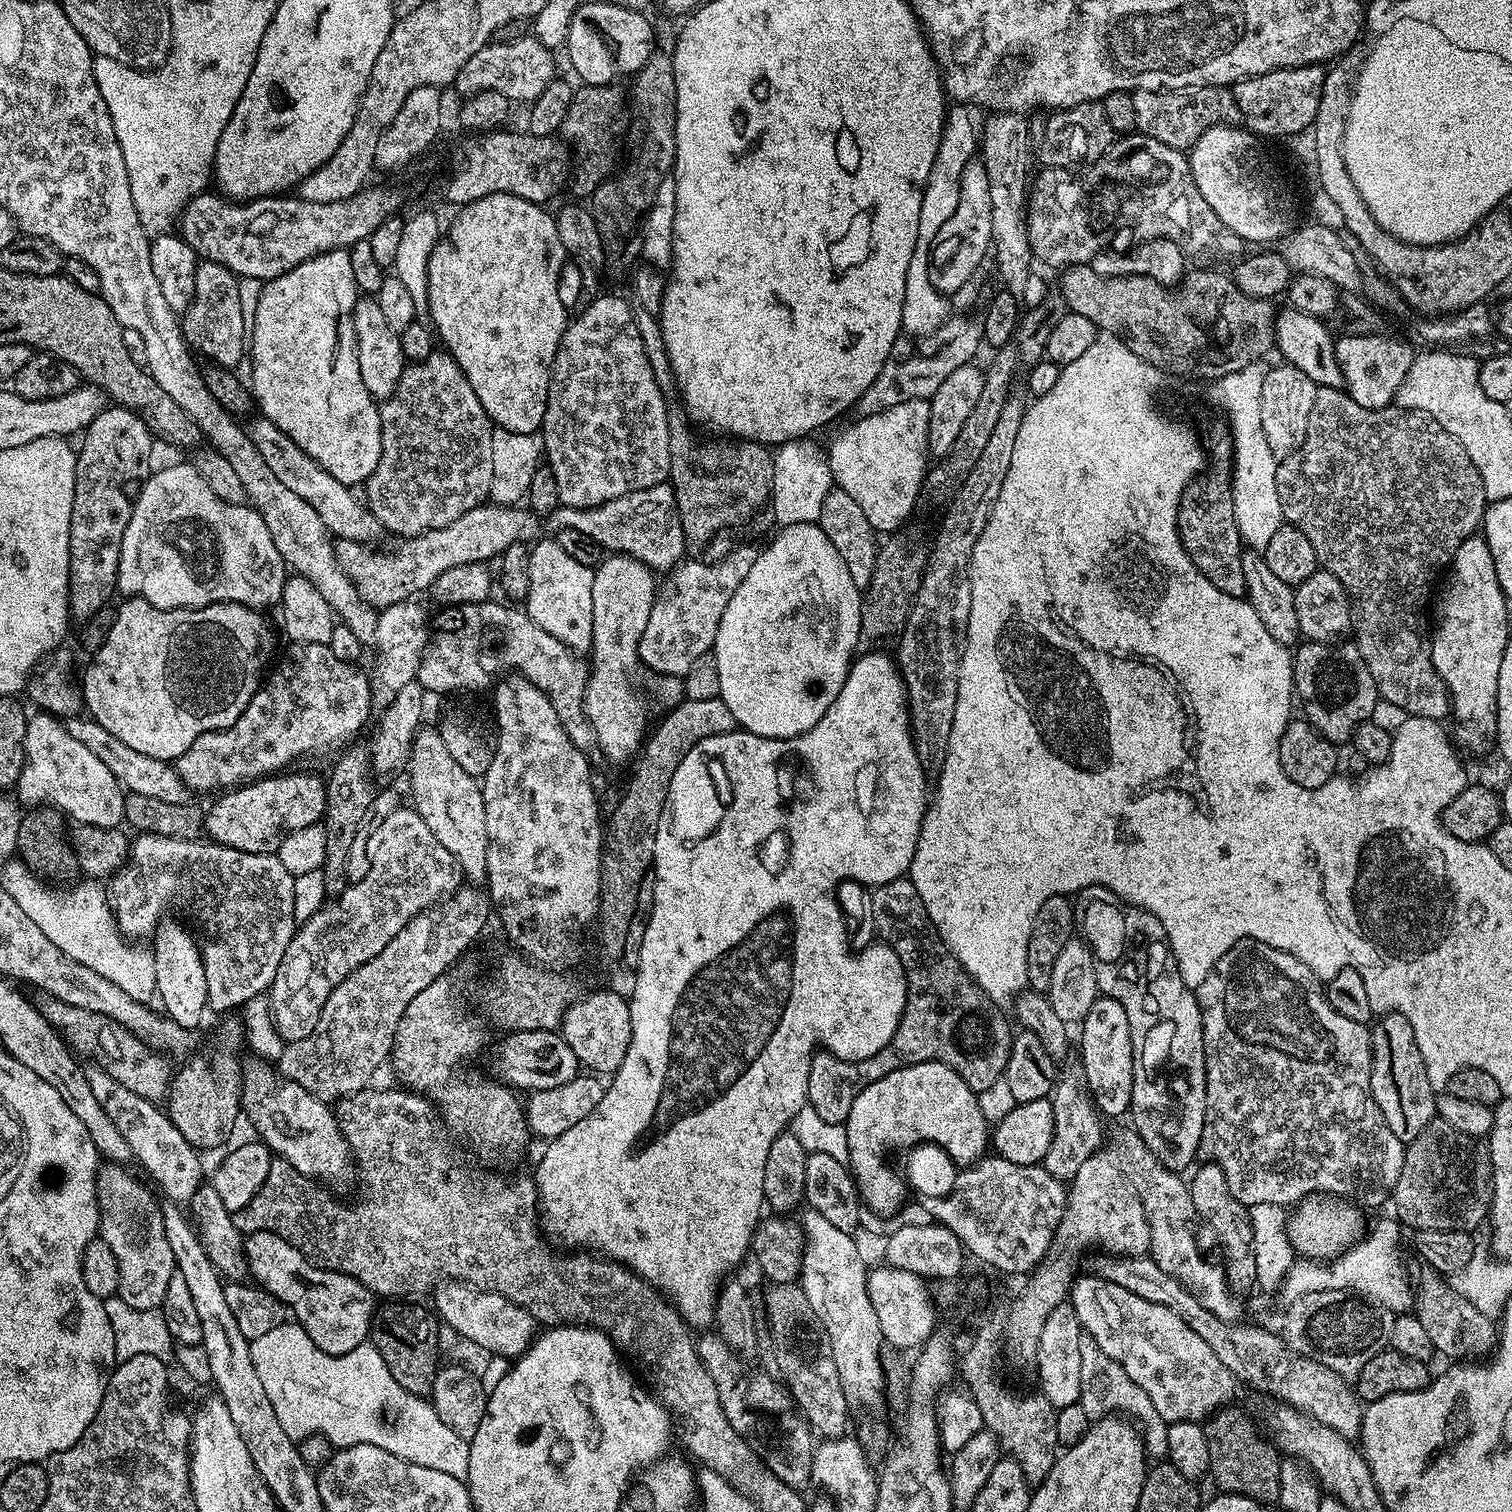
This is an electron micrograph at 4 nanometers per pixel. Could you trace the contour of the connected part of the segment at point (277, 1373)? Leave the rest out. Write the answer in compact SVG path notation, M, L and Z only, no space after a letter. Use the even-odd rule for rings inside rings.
M285 1322L267 1334L262 1334L262 1338L251 1341L251 1345L250 1358L254 1362L254 1370L258 1370L262 1390L266 1390L266 1398L270 1398L274 1414L278 1414L278 1422L282 1422L282 1430L286 1430L291 1440L303 1442L307 1436L321 1432L336 1450L359 1444L382 1446L382 1450L418 1466L442 1470L459 1480L467 1477L470 1466L468 1441L454 1434L454 1430L450 1430L450 1426L446 1426L446 1422L438 1418L425 1397L410 1394L402 1390L398 1382L394 1382L394 1374L390 1374L390 1366L386 1366L375 1344L365 1342L344 1356L331 1356L314 1346L310 1334L306 1334L306 1330L299 1324Z

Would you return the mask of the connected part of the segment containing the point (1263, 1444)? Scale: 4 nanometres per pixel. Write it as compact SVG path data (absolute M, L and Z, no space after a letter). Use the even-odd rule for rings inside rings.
M1225 1406L1213 1412L1203 1425L1209 1440L1210 1479L1220 1487L1221 1493L1245 1496L1260 1504L1275 1505L1280 1499L1281 1453L1267 1435L1260 1436L1260 1428L1237 1406Z

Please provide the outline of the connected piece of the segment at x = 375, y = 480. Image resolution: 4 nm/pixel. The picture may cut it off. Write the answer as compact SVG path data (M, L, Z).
M433 350L430 358L409 363L392 396L384 400L379 409L382 454L374 474L366 481L366 503L385 533L393 532L396 538L407 538L450 526L454 518L462 518L466 510L474 510L489 499L494 478L494 425L482 402L478 402L474 386L470 386L466 374L447 351Z

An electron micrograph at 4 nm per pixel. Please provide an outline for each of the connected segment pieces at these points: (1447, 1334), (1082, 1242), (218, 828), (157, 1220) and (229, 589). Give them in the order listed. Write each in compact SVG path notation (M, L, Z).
M1427 1266L1421 1269L1420 1281L1414 1284L1414 1315L1422 1322L1433 1349L1439 1355L1441 1352L1444 1356L1453 1356L1451 1359L1456 1362L1487 1357L1498 1343L1498 1328L1493 1317L1482 1314L1478 1306L1470 1306L1441 1273Z
M1097 1154L1086 1158L1083 1166L1078 1166L1078 1174L1074 1174L1067 1189L1068 1204L1060 1219L1056 1231L1055 1243L1068 1256L1076 1256L1087 1248L1100 1248L1101 1253L1121 1258L1144 1258L1150 1253L1150 1222L1146 1222L1146 1210L1142 1210L1142 1202L1138 1202L1138 1194L1126 1182L1122 1170L1111 1155Z
M292 771L266 776L217 795L215 797L217 800L212 805L207 805L204 814L204 832L207 839L213 844L221 844L250 854L276 854L279 853L282 842L287 836L294 834L294 830L302 830L311 824L321 823L327 802L325 781L321 778L319 780L312 772Z
M104 1162L96 1173L96 1201L100 1207L98 1236L110 1246L114 1258L118 1258L116 1295L126 1306L134 1306L134 1310L150 1310L163 1305L166 1286L170 1286L170 1278L177 1270L174 1250L170 1250L170 1242L166 1240L161 1201L156 1201L157 1193L130 1169L115 1162Z
M172 464L169 468L153 471L148 479L140 485L140 496L136 500L134 510L130 514L130 522L126 526L126 534L122 534L122 546L120 547L120 561L118 562L118 574L116 575L116 587L119 595L124 598L137 596L150 606L158 606L162 610L174 610L175 608L204 608L207 604L241 604L247 608L265 610L271 606L279 605L282 598L282 590L286 579L286 565L284 559L278 554L278 546L274 546L274 538L270 538L270 530L266 530L266 522L256 513L256 509L247 503L231 504L223 500L214 489L208 485L208 480L196 468L188 464Z

